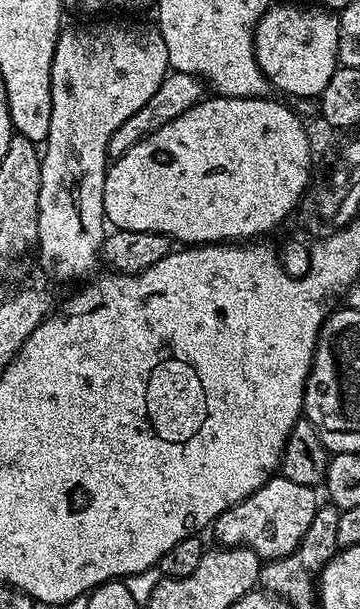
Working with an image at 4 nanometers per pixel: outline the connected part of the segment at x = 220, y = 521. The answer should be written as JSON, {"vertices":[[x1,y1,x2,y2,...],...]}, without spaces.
{"vertices":[[280,474,266,480,260,490,248,494,236,506,224,510,214,519,212,533,223,548,247,548,258,555,258,559,279,560,292,550,300,547,300,538,304,538,312,518,316,518,320,507,317,491,308,486,300,486,300,482,288,482]]}

